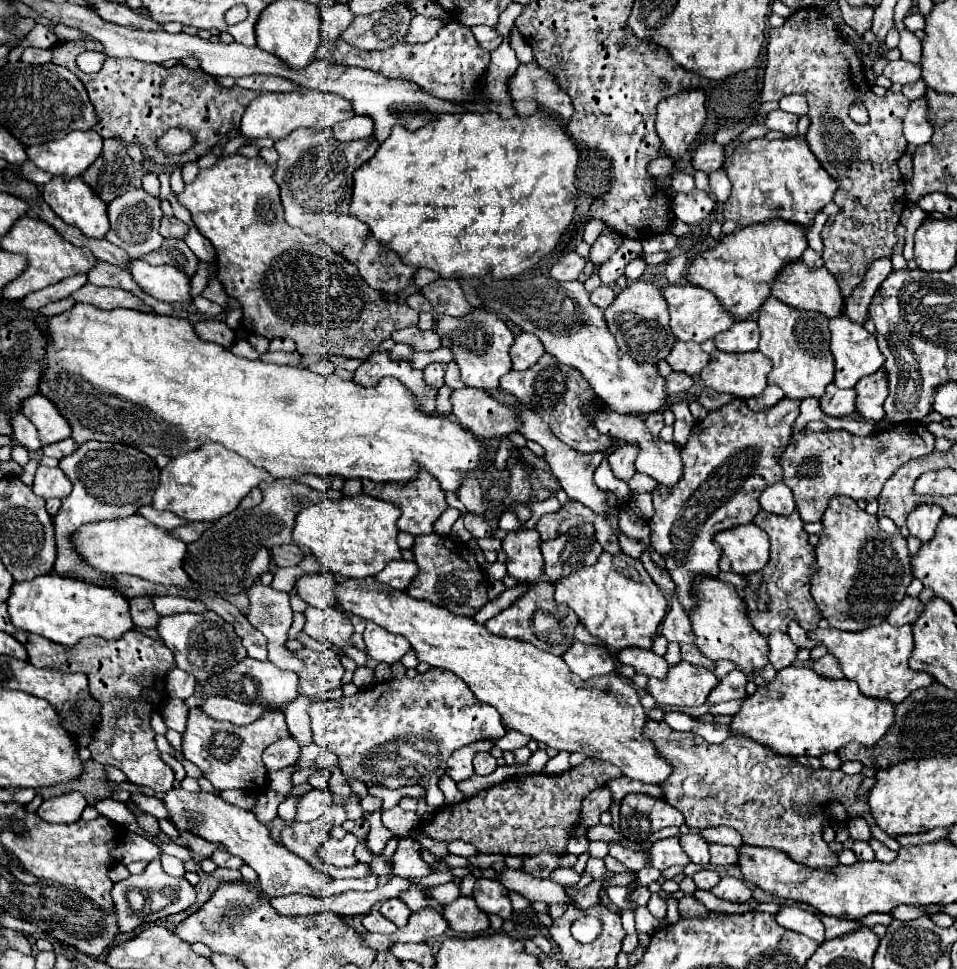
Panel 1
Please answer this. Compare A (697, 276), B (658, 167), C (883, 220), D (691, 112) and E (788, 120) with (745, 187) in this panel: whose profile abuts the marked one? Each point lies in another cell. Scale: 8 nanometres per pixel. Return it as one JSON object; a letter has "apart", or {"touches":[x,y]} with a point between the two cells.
{"A":{"touches":[775,218]},"B":"apart","C":{"touches":[822,166]},"D":"apart","E":{"touches":[791,137]}}

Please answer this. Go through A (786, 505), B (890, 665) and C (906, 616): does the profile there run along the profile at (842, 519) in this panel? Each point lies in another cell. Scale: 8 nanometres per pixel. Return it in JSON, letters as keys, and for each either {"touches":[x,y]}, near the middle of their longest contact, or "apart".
{"A":"apart","B":{"touches":[859,630]},"C":{"touches":[894,607]}}

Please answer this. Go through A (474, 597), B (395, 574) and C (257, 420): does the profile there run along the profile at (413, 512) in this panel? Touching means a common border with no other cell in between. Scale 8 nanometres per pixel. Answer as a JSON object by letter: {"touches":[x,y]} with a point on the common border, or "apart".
{"A":{"touches":[424,534]},"B":"apart","C":{"touches":[408,481]}}

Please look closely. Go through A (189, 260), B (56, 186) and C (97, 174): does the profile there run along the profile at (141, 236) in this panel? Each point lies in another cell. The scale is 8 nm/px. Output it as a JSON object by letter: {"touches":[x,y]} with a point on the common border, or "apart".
{"A":{"touches":[160,247]},"B":{"touches":[108,221]},"C":{"touches":[122,193]}}

